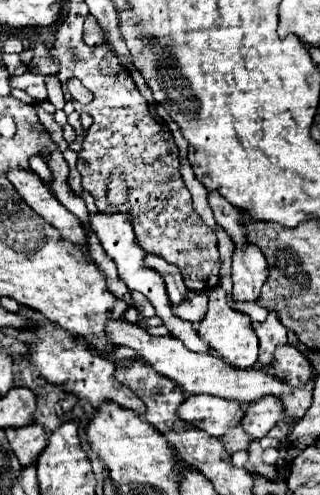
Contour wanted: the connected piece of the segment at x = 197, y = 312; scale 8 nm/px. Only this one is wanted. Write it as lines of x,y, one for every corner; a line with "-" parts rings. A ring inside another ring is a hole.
189,292
185,296
185,302
177,304
177,306
171,306
173,308
173,314
179,316
181,320
189,320
193,324
199,324
207,312
207,294
195,294
195,292

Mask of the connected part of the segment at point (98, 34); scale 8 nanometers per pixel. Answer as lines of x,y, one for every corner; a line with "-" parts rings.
89,14
85,18
85,26
83,26
83,40
87,46
100,46
107,44
107,39
105,37
105,32
101,30
99,22
95,22
95,18

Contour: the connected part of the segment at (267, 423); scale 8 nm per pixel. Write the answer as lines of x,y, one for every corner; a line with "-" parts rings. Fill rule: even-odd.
265,396
259,402
253,402
247,406
241,426
249,434
249,438
261,440
281,420
281,414
283,414
281,402
273,396

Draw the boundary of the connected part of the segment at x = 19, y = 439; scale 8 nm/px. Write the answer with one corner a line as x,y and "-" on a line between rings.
35,422
21,426
21,428
7,428
5,434
9,438
9,446
13,448
15,456
19,458
23,466
33,464
47,444
45,428

